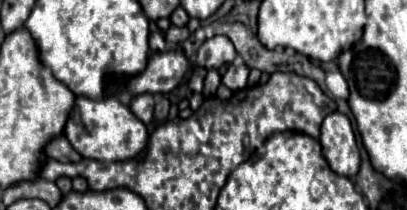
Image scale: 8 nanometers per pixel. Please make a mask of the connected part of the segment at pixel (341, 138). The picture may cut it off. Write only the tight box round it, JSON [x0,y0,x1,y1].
[320,112,360,178]

